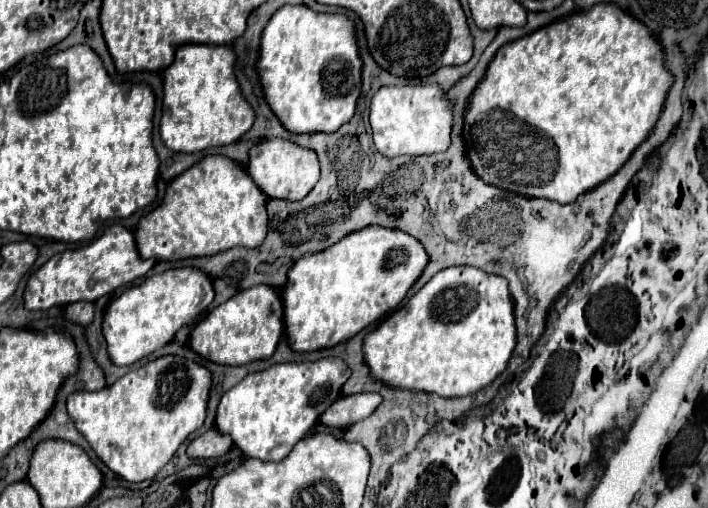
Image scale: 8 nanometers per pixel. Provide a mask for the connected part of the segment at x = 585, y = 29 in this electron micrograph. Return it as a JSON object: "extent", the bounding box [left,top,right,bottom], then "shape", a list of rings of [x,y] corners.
{"extent":[462,4,674,204],"shape":[[[596,4],[586,12],[578,10],[578,12],[566,16],[562,20],[546,24],[546,26],[542,26],[542,28],[538,28],[538,30],[518,38],[518,40],[504,44],[496,52],[496,56],[492,58],[492,62],[486,68],[484,78],[476,86],[474,96],[470,96],[468,110],[464,112],[462,138],[464,138],[466,158],[470,160],[476,176],[480,176],[486,184],[504,188],[508,192],[516,192],[516,194],[526,196],[526,198],[546,198],[546,200],[554,200],[558,204],[570,204],[580,194],[602,184],[606,178],[616,174],[626,164],[630,154],[644,142],[646,134],[658,122],[666,94],[668,94],[668,88],[672,86],[672,80],[674,80],[672,74],[664,66],[664,56],[662,56],[660,44],[650,36],[648,28],[640,20],[636,20],[634,16],[630,16],[628,12],[618,8],[616,4]]]}

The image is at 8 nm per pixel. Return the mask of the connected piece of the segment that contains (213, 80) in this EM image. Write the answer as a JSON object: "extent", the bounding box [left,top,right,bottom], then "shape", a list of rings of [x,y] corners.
{"extent":[160,46,254,152],"shape":[[[178,46],[174,62],[164,70],[164,102],[160,136],[174,152],[200,152],[210,146],[236,142],[252,128],[254,110],[244,100],[234,76],[236,56],[228,46]]]}

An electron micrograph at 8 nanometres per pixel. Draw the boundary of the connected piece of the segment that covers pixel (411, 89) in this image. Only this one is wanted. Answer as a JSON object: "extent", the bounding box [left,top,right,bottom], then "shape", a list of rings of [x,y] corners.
{"extent":[370,84,452,156],"shape":[[[436,84],[426,86],[386,86],[380,88],[370,104],[372,138],[380,154],[394,156],[424,156],[444,152],[450,146],[452,106]]]}

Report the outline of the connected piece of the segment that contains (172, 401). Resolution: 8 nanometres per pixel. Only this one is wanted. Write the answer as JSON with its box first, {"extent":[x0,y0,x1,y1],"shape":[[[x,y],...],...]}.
{"extent":[68,356,212,482],"shape":[[[160,356],[128,372],[126,376],[118,378],[114,384],[98,392],[70,394],[68,414],[76,430],[88,440],[96,456],[112,472],[116,472],[128,482],[142,482],[142,480],[152,480],[158,474],[158,470],[172,460],[178,446],[204,424],[210,386],[212,386],[212,374],[204,366],[196,362],[188,362],[180,356]]]}

